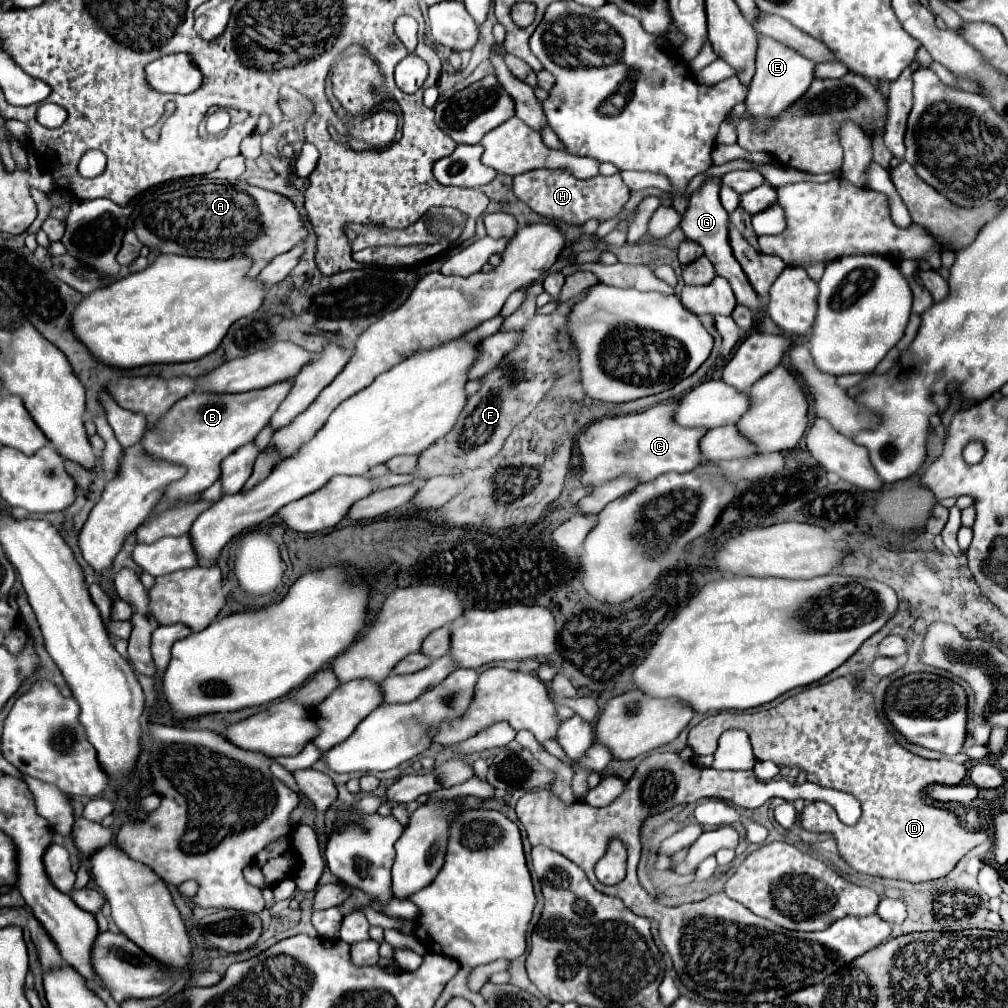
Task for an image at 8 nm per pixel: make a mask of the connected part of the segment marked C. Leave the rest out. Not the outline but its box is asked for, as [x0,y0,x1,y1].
[578,402,706,486]

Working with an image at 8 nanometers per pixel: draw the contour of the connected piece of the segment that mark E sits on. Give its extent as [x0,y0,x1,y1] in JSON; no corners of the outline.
[746,36,816,128]

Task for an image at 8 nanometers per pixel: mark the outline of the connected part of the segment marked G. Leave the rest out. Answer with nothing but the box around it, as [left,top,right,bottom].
[680,178,782,334]

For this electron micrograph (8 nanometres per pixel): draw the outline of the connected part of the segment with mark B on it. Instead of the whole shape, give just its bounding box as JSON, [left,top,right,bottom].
[142,380,292,500]

